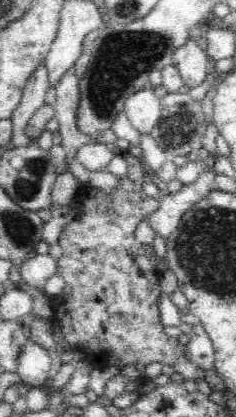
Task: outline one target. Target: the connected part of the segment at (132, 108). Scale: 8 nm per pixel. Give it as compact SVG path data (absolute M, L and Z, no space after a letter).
M143 87L125 102L124 111L140 134L150 135L155 123L161 118L162 107L160 99L154 94L154 88Z

